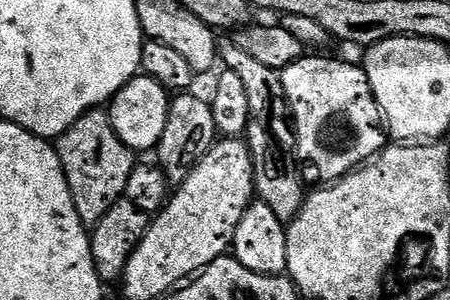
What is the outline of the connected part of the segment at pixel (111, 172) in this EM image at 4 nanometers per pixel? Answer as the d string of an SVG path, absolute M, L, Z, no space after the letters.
M96 108L88 114L82 114L57 139L57 149L77 216L81 216L84 226L94 228L109 212L113 203L124 197L129 176L137 165L136 151L130 150L117 136L111 123L111 115L106 109Z

